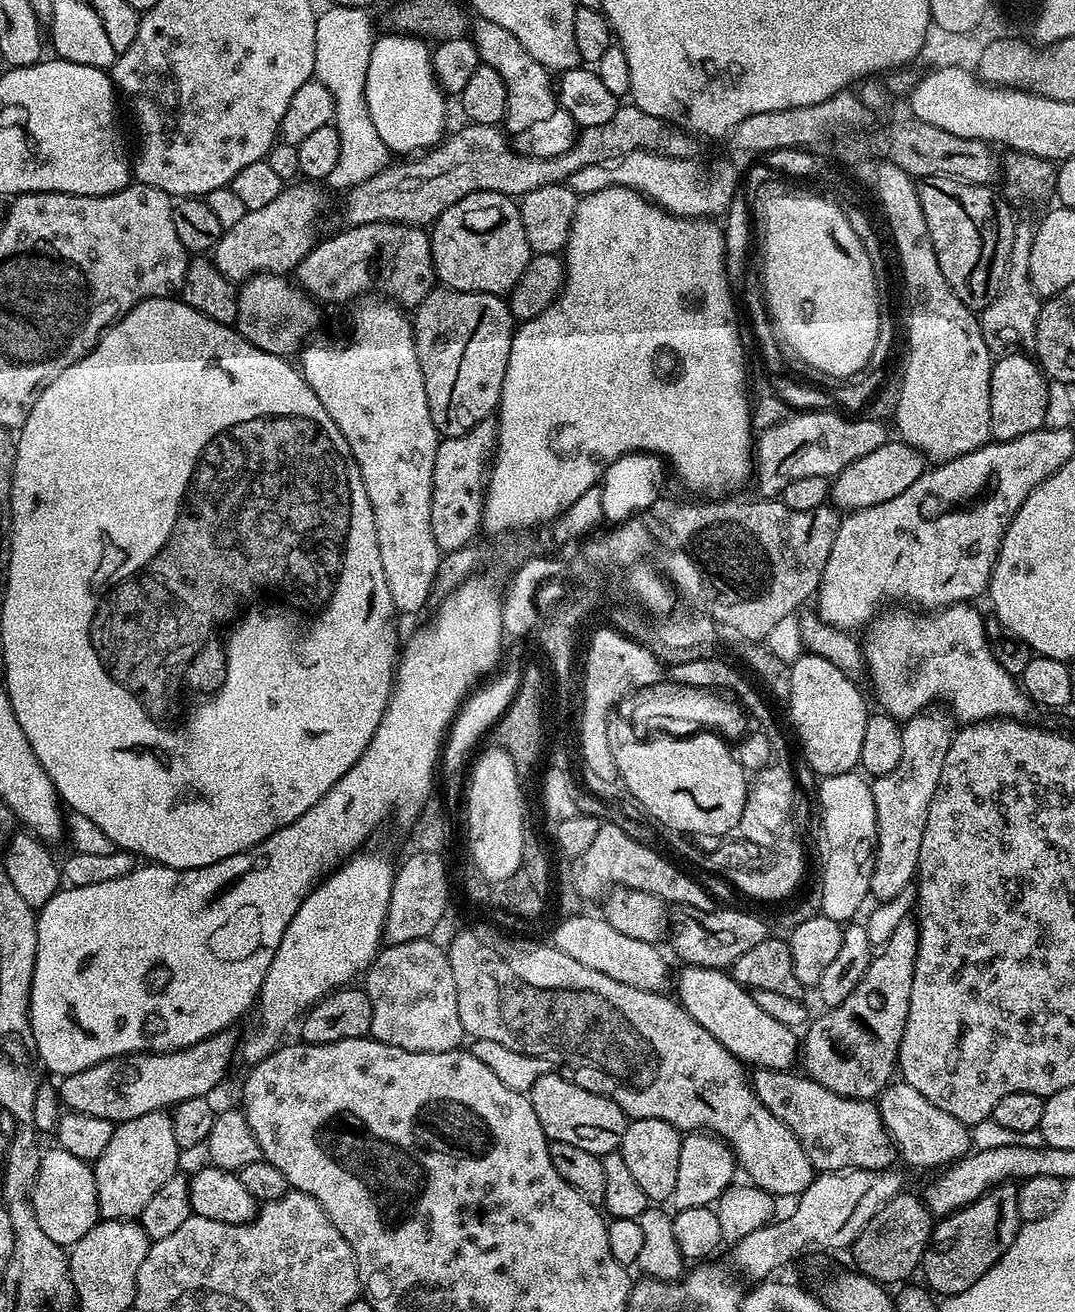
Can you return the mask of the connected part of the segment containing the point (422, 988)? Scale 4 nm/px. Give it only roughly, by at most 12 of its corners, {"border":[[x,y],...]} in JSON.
{"border":[[385,947],[366,974],[371,1039],[465,1043],[447,951]]}

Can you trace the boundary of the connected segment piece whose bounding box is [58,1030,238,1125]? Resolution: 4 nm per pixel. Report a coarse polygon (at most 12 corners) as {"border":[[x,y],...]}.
{"border":[[238,1036],[104,1060],[59,1081],[69,1112],[112,1121],[208,1096]]}

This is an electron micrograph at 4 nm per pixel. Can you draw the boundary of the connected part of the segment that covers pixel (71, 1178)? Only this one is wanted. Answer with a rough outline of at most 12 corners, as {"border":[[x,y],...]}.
{"border":[[65,1148],[40,1157],[38,1226],[62,1246],[100,1220],[87,1160]]}

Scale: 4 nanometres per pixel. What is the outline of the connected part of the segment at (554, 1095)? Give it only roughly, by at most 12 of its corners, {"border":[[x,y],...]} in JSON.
{"border":[[548,1070],[530,1099],[549,1141],[603,1158],[629,1117]]}

